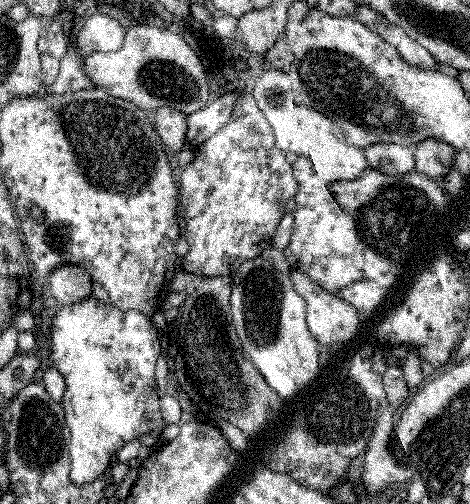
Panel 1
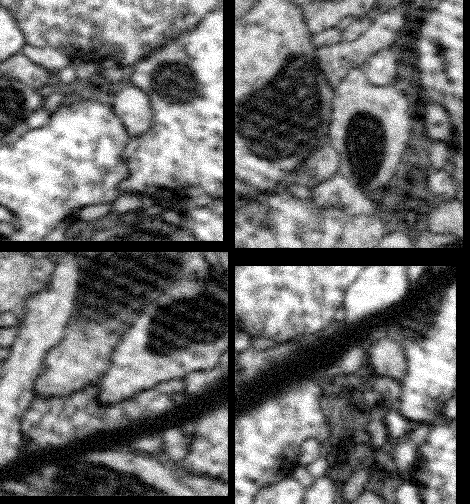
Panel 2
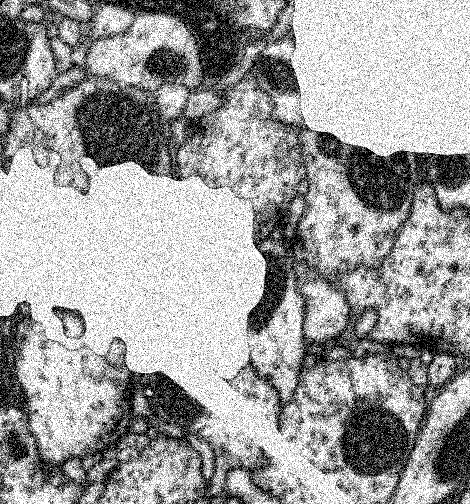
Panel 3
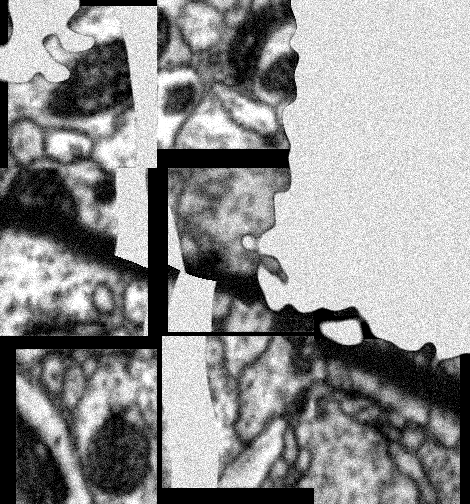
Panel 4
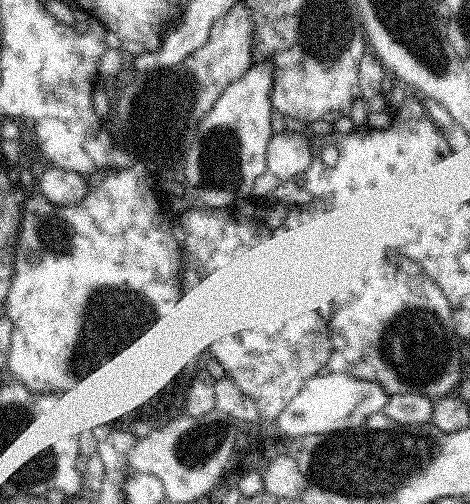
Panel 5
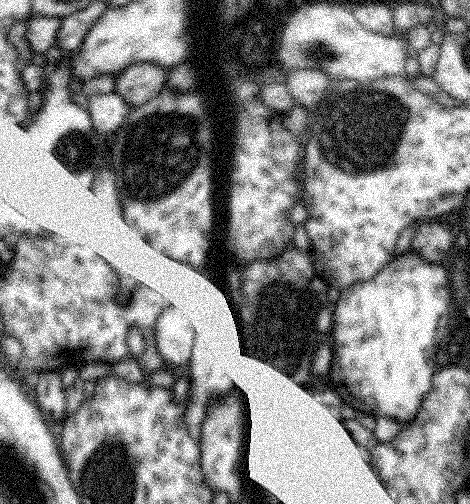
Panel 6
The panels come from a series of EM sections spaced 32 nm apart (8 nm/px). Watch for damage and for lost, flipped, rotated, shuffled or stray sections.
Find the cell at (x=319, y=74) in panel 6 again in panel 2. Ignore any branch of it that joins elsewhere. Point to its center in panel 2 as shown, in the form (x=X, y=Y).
(x=322, y=163)

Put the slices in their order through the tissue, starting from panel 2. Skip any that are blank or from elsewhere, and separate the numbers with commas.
2, 5, 1, 4, 3, 6

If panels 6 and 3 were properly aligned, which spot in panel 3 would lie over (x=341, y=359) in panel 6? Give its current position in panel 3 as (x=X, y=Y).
(x=120, y=398)

